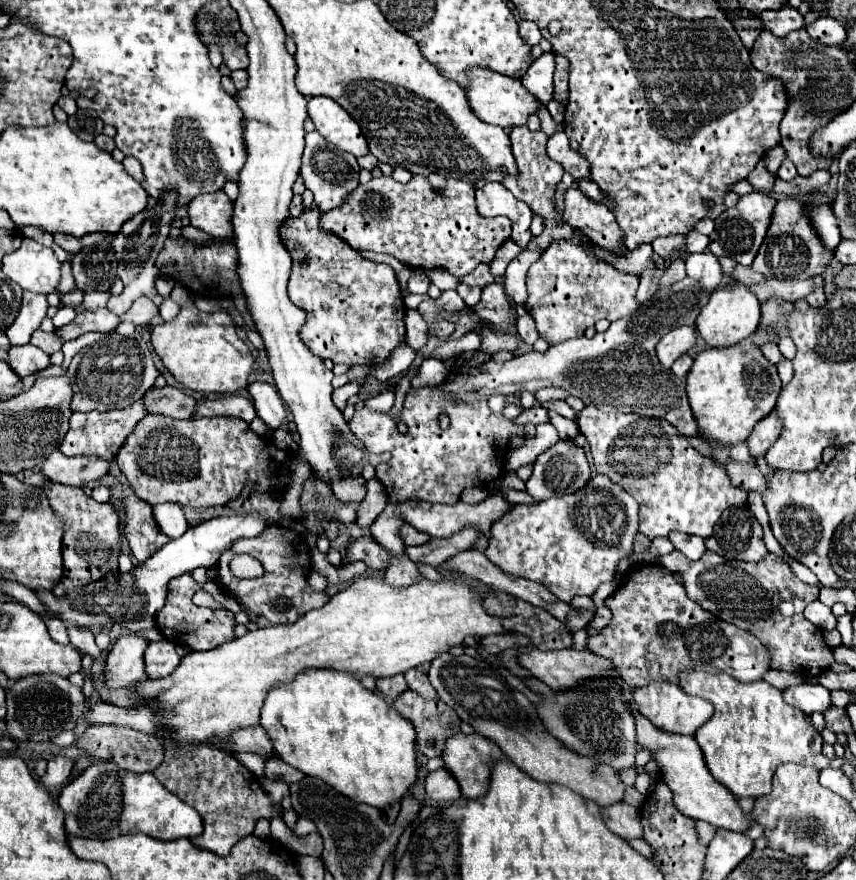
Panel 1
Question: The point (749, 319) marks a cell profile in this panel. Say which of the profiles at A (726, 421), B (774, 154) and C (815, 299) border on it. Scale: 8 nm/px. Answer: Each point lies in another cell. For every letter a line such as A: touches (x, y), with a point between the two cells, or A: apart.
A: touches (730, 345)
B: apart
C: apart

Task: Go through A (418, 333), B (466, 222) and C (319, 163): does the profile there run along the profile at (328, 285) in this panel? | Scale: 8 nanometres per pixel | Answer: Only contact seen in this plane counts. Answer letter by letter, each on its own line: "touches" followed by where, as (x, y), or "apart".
A: touches (404, 326)
B: touches (338, 235)
C: touches (318, 208)

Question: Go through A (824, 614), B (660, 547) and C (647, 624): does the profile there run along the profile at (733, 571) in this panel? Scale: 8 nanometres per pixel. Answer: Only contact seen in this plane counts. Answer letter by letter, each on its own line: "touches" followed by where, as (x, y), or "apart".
A: touches (809, 619)
B: touches (667, 553)
C: touches (728, 622)

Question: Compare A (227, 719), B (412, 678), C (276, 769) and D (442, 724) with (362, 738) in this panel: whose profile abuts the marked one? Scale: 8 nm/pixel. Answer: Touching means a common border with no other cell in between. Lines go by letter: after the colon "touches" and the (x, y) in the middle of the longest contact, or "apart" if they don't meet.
A: touches (298, 673)
B: apart
C: touches (289, 764)
D: touches (409, 721)

